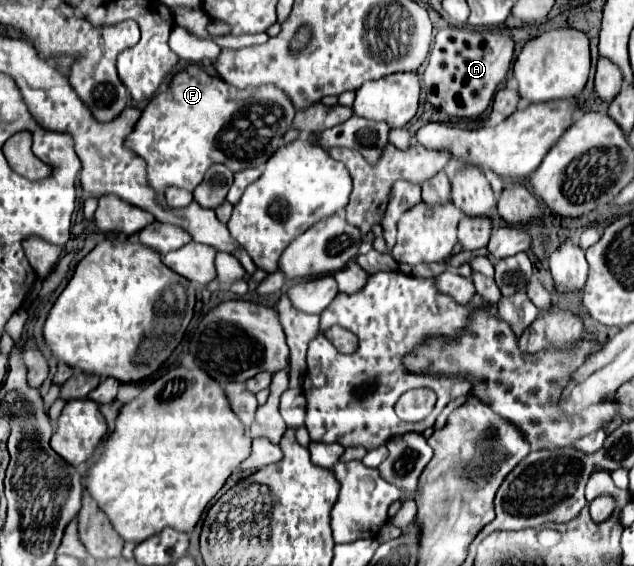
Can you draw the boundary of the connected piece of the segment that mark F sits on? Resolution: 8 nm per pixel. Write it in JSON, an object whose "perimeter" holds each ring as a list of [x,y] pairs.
{"perimeter":[[[190,64],[184,72],[174,76],[166,92],[156,94],[148,102],[134,130],[126,138],[126,148],[136,152],[146,162],[148,186],[154,192],[162,194],[170,186],[194,192],[194,188],[202,182],[206,170],[214,164],[228,164],[236,160],[236,172],[246,168],[262,168],[272,152],[276,152],[284,144],[282,138],[292,126],[294,112],[296,110],[288,96],[274,86],[260,86],[246,94],[234,92],[234,88],[224,80],[210,76],[196,64]]]}

